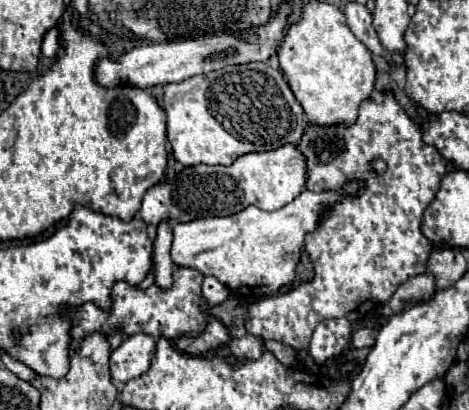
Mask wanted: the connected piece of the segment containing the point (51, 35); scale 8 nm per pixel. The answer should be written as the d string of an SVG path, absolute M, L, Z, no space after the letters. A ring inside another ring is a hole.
M54 26L54 28L50 28L50 30L44 34L42 54L44 54L46 58L54 58L54 56L58 54L60 46L62 46L62 44L60 44L60 28Z

